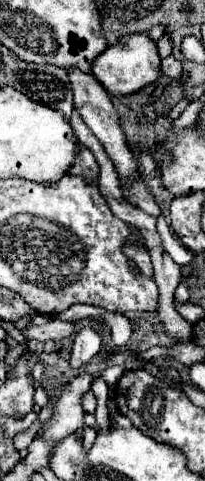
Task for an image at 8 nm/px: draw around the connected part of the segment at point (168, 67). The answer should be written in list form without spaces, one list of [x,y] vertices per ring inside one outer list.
[[[168,56],[168,58],[162,60],[160,72],[162,72],[168,80],[176,80],[176,78],[180,78],[180,70],[182,70],[182,66],[180,66],[180,62],[176,62],[176,58]]]

